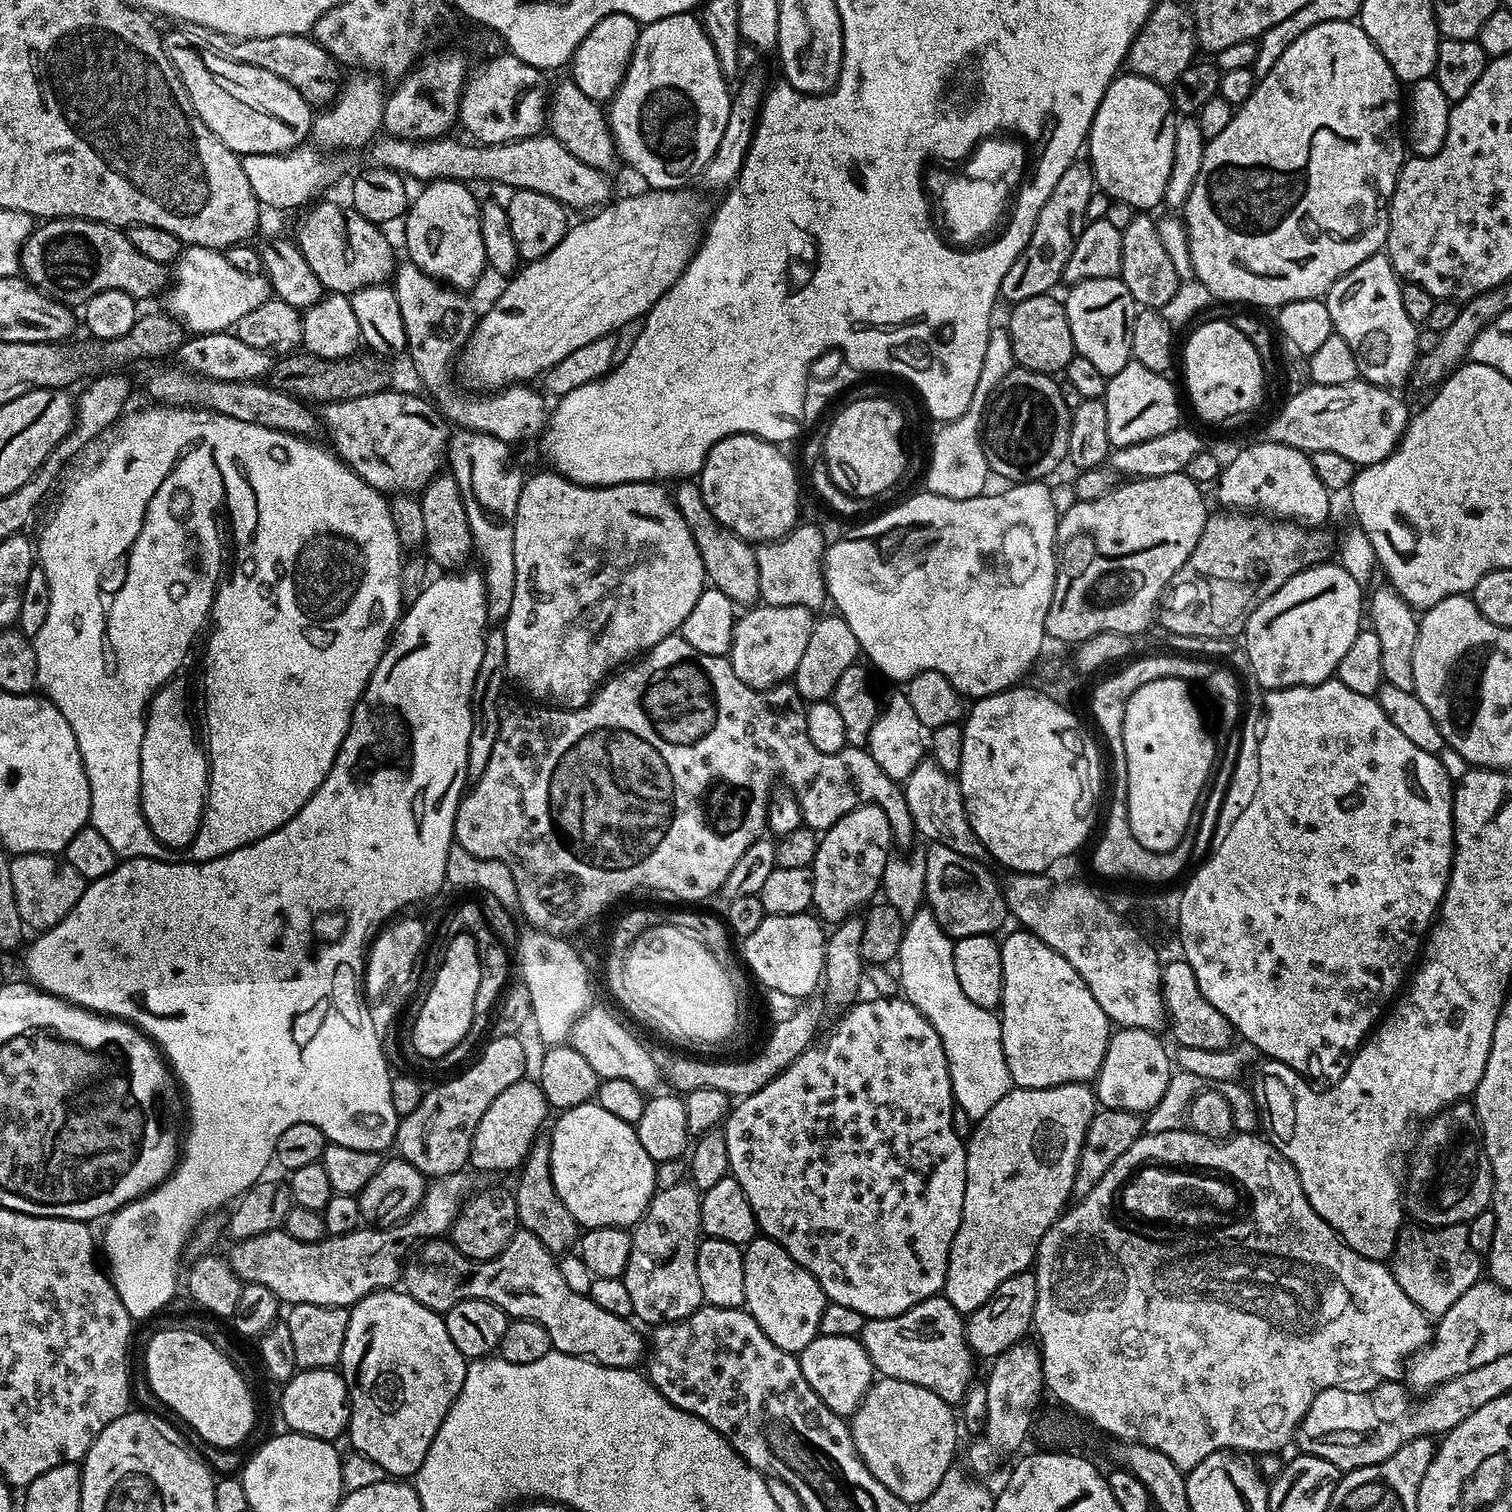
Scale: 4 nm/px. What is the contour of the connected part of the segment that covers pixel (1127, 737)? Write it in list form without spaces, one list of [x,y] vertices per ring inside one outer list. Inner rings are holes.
[[[1178,678],[1151,680],[1140,686],[1126,702],[1122,726],[1122,746],[1126,746],[1126,782],[1130,830],[1134,838],[1152,851],[1177,847],[1186,834],[1190,814],[1197,808],[1198,796],[1208,787],[1212,765],[1218,759],[1216,744],[1200,717],[1200,708],[1192,697],[1189,681]]]

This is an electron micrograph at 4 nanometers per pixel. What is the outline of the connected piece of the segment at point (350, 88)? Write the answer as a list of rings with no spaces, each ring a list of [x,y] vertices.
[[[356,70],[353,73],[348,81],[345,79],[339,85],[335,99],[321,107],[312,117],[311,143],[332,154],[339,153],[339,148],[360,148],[364,143],[367,145],[377,135],[375,132],[381,131],[384,122],[386,88],[380,85],[381,77],[367,70]]]

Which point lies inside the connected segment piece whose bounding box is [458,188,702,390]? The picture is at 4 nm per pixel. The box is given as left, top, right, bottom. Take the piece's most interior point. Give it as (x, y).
(611, 269)

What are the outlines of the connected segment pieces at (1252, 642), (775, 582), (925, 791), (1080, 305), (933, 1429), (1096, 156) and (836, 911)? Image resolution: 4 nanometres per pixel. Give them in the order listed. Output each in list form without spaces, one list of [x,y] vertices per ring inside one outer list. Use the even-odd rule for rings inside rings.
[[[1338,562],[1313,564],[1312,567],[1294,574],[1282,586],[1278,586],[1278,590],[1274,590],[1274,594],[1270,594],[1270,598],[1266,598],[1266,602],[1262,602],[1262,606],[1258,606],[1258,610],[1254,610],[1254,614],[1250,614],[1242,633],[1244,652],[1248,655],[1248,664],[1252,667],[1252,676],[1261,684],[1261,689],[1271,690],[1273,688],[1314,686],[1315,684],[1321,684],[1324,680],[1333,679],[1338,662],[1342,662],[1342,657],[1346,655],[1346,650],[1350,650],[1350,646],[1354,643],[1354,638],[1358,638],[1358,634],[1362,630],[1360,619],[1363,621],[1366,616],[1366,592],[1364,591],[1365,589],[1361,584],[1354,578],[1350,578],[1350,574],[1346,574],[1346,570]]]
[[[797,523],[787,536],[769,540],[756,548],[760,600],[770,606],[802,606],[819,610],[828,600],[824,589],[826,539],[812,524]]]
[[[931,758],[920,761],[918,766],[914,766],[914,774],[910,774],[907,780],[903,781],[902,791],[906,798],[906,806],[910,810],[913,829],[925,836],[925,841],[942,846],[950,846],[950,850],[958,850],[958,854],[966,854],[966,858],[974,858],[978,861],[985,859],[986,853],[982,842],[974,834],[974,830],[968,825],[968,815],[964,809],[964,799],[960,789],[959,779],[953,773],[942,770]]]
[[[1114,276],[1074,284],[1067,291],[1068,297],[1063,297],[1062,303],[1076,355],[1086,358],[1105,378],[1118,374],[1132,359],[1132,331],[1138,311],[1136,299],[1126,290],[1124,281]]]
[[[880,1376],[873,1379],[868,1388],[868,1393],[860,1399],[860,1405],[856,1407],[856,1413],[850,1418],[852,1444],[856,1447],[857,1454],[862,1458],[866,1470],[870,1470],[870,1474],[874,1474],[874,1478],[878,1478],[878,1482],[882,1482],[882,1486],[886,1486],[886,1490],[890,1490],[890,1494],[894,1494],[902,1502],[919,1506],[923,1500],[930,1498],[930,1494],[934,1494],[934,1490],[938,1490],[938,1482],[942,1482],[942,1478],[946,1478],[946,1474],[954,1466],[955,1460],[952,1459],[956,1456],[956,1422],[958,1426],[958,1416],[953,1405],[946,1403],[942,1398],[938,1398],[938,1394],[934,1394],[922,1386],[914,1386],[914,1382],[902,1382],[898,1378]]]
[[[1131,74],[1117,75],[1112,81],[1094,114],[1086,141],[1087,163],[1092,166],[1097,189],[1105,192],[1109,201],[1127,204],[1133,210],[1152,210],[1148,208],[1164,204],[1166,182],[1170,182],[1170,166],[1174,166],[1174,130],[1177,119],[1178,113],[1172,106],[1172,97],[1165,85]]]
[[[860,803],[857,808],[850,810],[850,814],[838,818],[834,826],[823,829],[810,869],[815,915],[828,926],[835,926],[857,915],[873,899],[871,896],[881,891],[883,870],[893,852],[890,822],[877,804]]]

